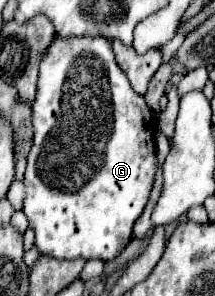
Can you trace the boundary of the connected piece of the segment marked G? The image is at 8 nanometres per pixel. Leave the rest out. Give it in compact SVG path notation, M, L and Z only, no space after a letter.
M57 37L47 55L41 61L41 71L39 71L39 89L37 89L37 99L33 103L33 147L27 157L27 171L25 171L25 201L23 201L23 213L29 219L29 227L35 233L35 247L39 249L41 255L47 257L57 257L57 259L103 259L111 261L115 259L131 241L131 231L133 223L137 217L143 213L153 183L155 183L155 127L157 127L157 117L155 113L147 107L145 99L137 95L129 83L129 79L123 75L121 67L115 61L111 43L105 37L79 37L79 39L61 39Z

